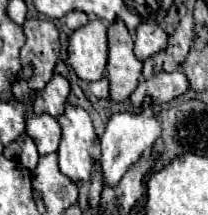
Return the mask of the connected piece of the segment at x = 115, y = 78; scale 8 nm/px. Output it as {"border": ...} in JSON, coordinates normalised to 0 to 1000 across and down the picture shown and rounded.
{"border":[[[582,93],[524,121],[524,465],[601,474],[668,391],[678,288],[639,251],[639,177]]]}

